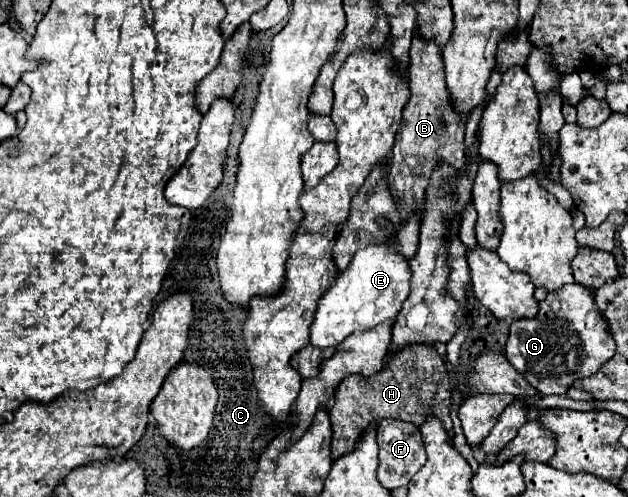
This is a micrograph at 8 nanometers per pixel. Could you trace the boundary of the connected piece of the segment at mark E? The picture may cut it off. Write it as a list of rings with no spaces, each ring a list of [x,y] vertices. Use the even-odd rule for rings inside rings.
[[[388,242],[388,244],[372,244],[366,246],[362,250],[358,250],[348,266],[346,272],[342,272],[336,282],[332,284],[332,288],[320,298],[312,326],[310,326],[310,344],[316,348],[334,348],[338,346],[342,340],[346,340],[354,330],[370,330],[376,328],[380,322],[384,320],[394,320],[404,304],[404,300],[410,294],[410,266],[408,260],[400,254],[394,252],[396,244]]]

